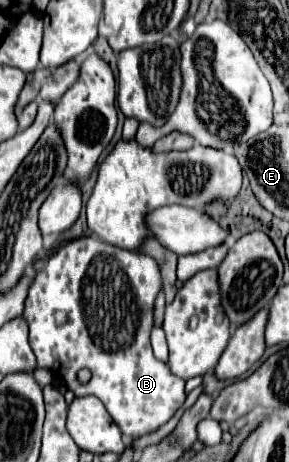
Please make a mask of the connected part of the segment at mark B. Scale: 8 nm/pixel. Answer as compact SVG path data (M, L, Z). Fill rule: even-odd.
M83 236L61 246L35 274L23 312L23 318L29 322L29 344L37 358L37 368L49 368L59 374L67 382L67 388L75 392L75 396L97 396L105 404L113 422L119 426L121 434L133 440L147 432L155 432L169 422L183 406L187 396L185 380L175 378L169 366L159 362L151 352L149 334L153 328L153 308L159 290L161 274L157 262L151 256L111 246L95 236ZM57 310L69 316L61 326L55 322ZM81 368L91 370L93 376L89 384L77 382L77 372Z

